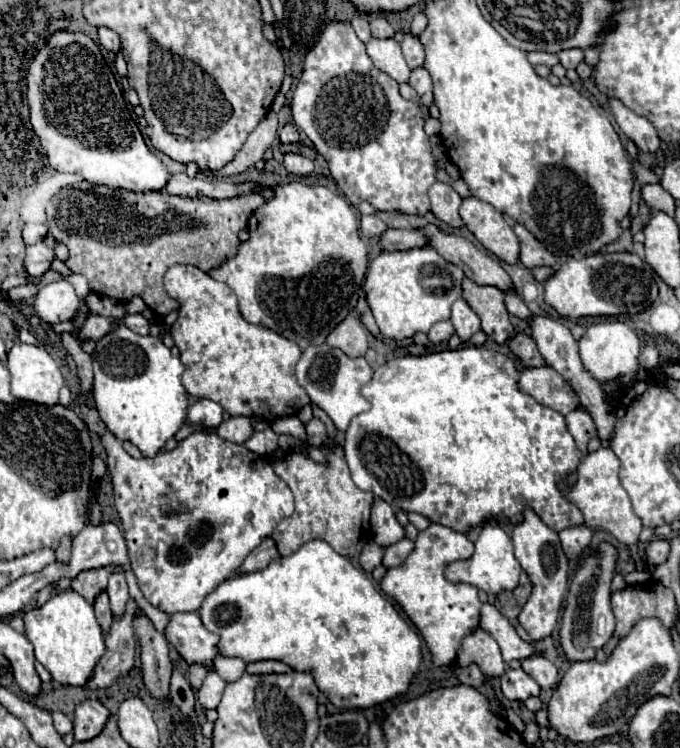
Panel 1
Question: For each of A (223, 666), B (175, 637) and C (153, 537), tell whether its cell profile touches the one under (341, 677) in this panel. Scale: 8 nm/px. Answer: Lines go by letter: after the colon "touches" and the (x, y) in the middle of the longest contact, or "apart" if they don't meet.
A: touches (234, 656)
B: touches (210, 631)
C: touches (211, 591)

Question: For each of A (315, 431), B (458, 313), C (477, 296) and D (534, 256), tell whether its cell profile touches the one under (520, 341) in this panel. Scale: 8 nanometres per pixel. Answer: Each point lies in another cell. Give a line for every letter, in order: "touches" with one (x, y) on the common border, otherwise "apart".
A: apart
B: apart
C: touches (511, 338)
D: apart

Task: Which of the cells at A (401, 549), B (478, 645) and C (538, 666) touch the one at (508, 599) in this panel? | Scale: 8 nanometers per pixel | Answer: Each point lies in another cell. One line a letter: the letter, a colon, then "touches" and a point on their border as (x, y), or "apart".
A: apart
B: apart
C: apart

